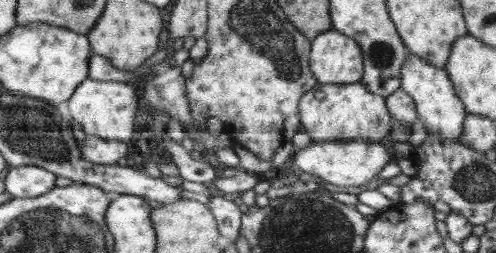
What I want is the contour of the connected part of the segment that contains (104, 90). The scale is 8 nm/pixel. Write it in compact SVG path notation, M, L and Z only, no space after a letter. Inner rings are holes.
M87 79L78 87L78 91L68 99L68 109L73 120L82 126L86 135L92 134L102 139L130 142L134 133L136 117L136 93L132 84L120 81L96 81Z

